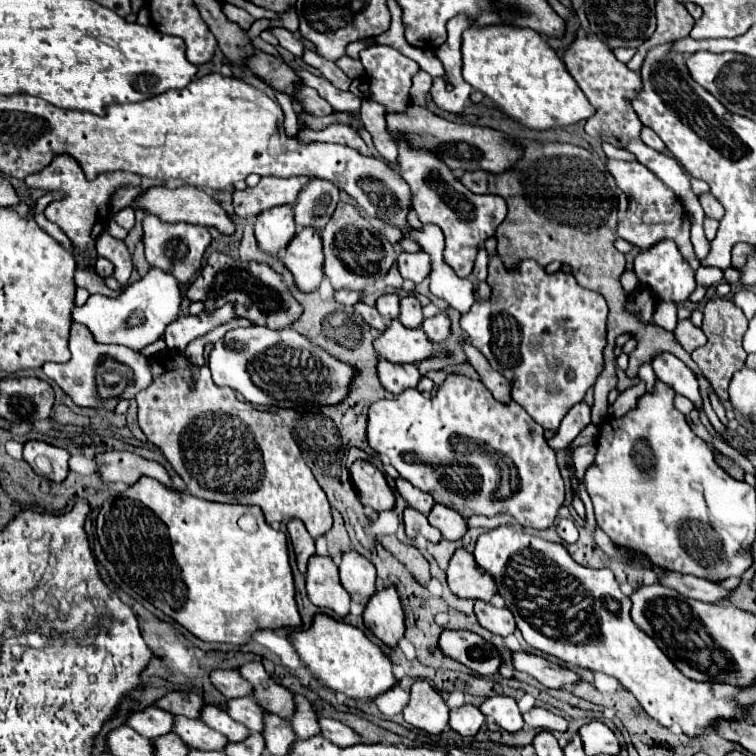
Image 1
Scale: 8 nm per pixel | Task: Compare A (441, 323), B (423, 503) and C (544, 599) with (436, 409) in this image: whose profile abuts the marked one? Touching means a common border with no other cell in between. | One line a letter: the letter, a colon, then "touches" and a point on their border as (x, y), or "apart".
A: apart
B: touches (418, 488)
C: touches (525, 530)

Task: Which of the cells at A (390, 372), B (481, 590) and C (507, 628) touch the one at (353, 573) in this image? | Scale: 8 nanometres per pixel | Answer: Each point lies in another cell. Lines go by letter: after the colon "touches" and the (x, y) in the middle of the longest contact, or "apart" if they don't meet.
A: apart
B: apart
C: apart

